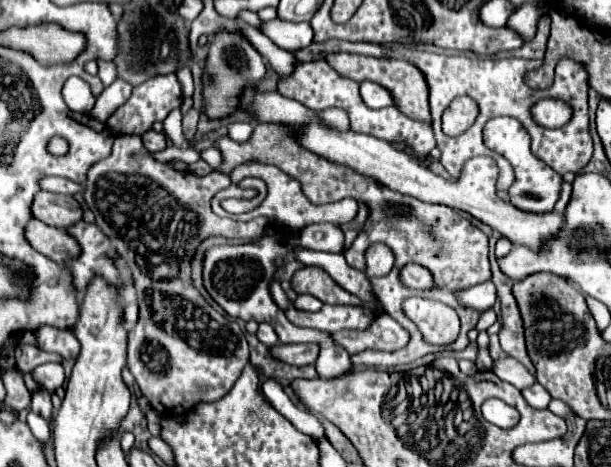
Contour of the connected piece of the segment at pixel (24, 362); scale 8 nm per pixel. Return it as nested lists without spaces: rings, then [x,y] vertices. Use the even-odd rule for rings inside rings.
[[[28,344],[16,346],[16,366],[22,368],[22,372],[30,372],[32,368],[40,366],[42,362],[62,362],[58,354],[48,354],[40,348],[32,348]]]

